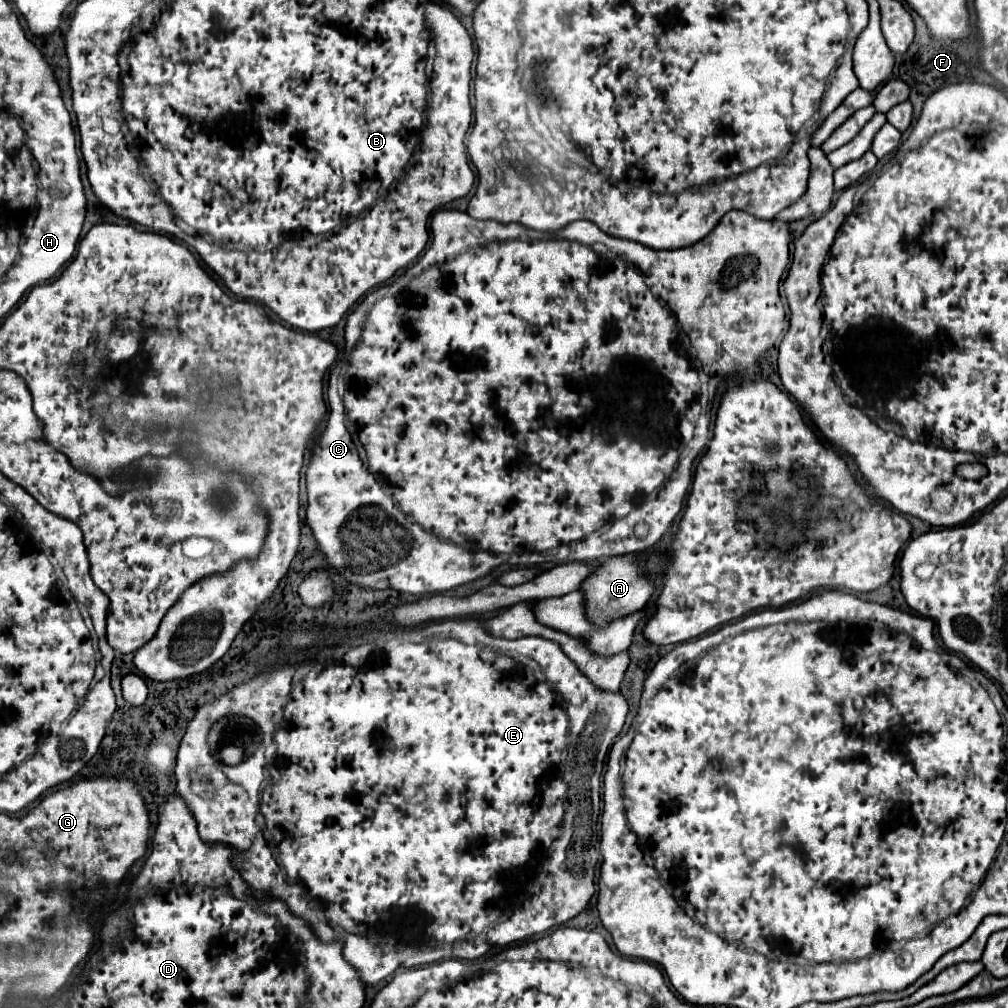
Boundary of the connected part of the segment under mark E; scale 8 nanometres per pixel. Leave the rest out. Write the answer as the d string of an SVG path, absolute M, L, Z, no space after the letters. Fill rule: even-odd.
M446 619L444 621L435 621L430 622L425 627L420 626L412 629L390 629L390 631L362 631L360 628L353 629L352 633L348 633L347 636L341 637L338 641L338 644L342 644L346 642L349 638L352 643L356 643L356 647L354 649L350 649L350 651L346 651L342 657L338 657L336 661L332 661L332 663L320 663L320 661L313 661L309 660L305 663L305 665L290 667L288 663L278 663L276 665L276 669L274 671L266 671L266 673L260 673L260 675L256 675L254 679L250 679L248 683L242 683L242 685L238 685L238 687L234 687L232 691L228 691L226 695L222 695L222 697L218 697L216 701L212 701L212 703L206 703L204 707L200 707L198 711L196 711L196 715L192 717L192 721L188 723L188 729L186 729L186 735L182 737L182 743L180 743L180 749L178 749L178 761L176 761L176 791L182 795L182 799L186 801L186 805L192 809L192 813L194 813L194 817L196 817L196 821L198 821L198 831L200 831L200 837L206 841L222 841L222 843L230 843L232 847L238 847L240 851L242 851L242 857L238 857L236 859L236 865L240 867L240 871L242 871L242 877L252 885L252 889L254 889L254 893L256 895L260 895L260 897L280 897L280 899L284 899L286 903L288 903L288 907L290 907L290 911L292 913L296 913L298 917L304 917L310 925L312 925L312 929L316 931L316 935L320 937L320 939L338 939L338 935L336 935L336 927L340 927L340 929L344 929L346 931L346 949L344 949L344 955L346 955L346 959L356 967L356 971L360 973L360 979L364 981L364 983L370 983L370 985L374 985L374 983L378 983L378 981L382 981L384 977L388 977L388 975L392 975L398 967L418 967L418 965L428 965L428 963L434 963L434 961L442 961L442 959L452 959L452 957L458 957L458 959L468 959L468 961L472 961L472 959L478 959L478 957L482 957L482 955L486 955L492 947L506 947L506 945L510 945L510 943L518 943L518 941L526 941L526 939L532 939L532 937L536 937L536 935L544 935L550 927L554 927L554 925L560 925L560 923L566 923L568 919L572 919L572 917L576 917L580 911L584 911L584 907L588 905L588 901L590 901L590 897L594 895L594 891L596 891L596 887L594 887L594 867L596 867L596 861L598 861L598 815L600 815L600 775L602 775L602 769L604 769L604 759L608 755L610 751L610 747L612 743L614 743L614 739L616 739L616 735L620 733L620 729L622 729L622 725L624 725L624 719L626 719L626 713L628 713L628 703L626 703L626 699L620 695L620 693L608 693L608 691L598 691L596 687L592 687L590 685L590 681L576 669L576 665L562 653L562 649L556 645L556 643L552 643L552 641L548 641L548 639L542 639L542 637L522 637L522 639L516 639L516 641L508 641L508 639L496 639L496 637L492 637L492 635L488 635L482 627L480 627L480 620L476 619ZM458 631L466 631L466 635L470 635L470 639L474 639L474 643L470 643L468 639L464 641L464 639L460 639L458 637ZM362 637L368 637L368 643L364 643L362 641ZM512 655L522 655L522 663L518 663L516 659L512 659ZM228 745L236 745L236 747L242 747L244 749L244 761L242 763L238 763L238 765L224 765L222 763L222 759L220 759L220 751L224 749L224 747L228 747ZM272 748L273 753L275 756L276 761L272 761L272 763L268 765L272 765L272 769L270 769L270 775L272 775L272 779L270 779L270 783L262 789L262 797L260 797L260 801L262 801L262 815L264 815L264 819L266 819L266 827L272 831L272 847L268 845L268 841L264 839L264 835L262 835L262 831L260 831L260 825L258 825L258 807L260 807L259 803L259 794L260 785L264 781L264 771L266 771L266 757L264 757L264 751L266 749ZM566 749L566 769L564 769L564 775L560 773L560 769L558 769L558 763L560 763L560 755L562 755L562 751ZM202 765L214 765L214 767L218 767L224 775L226 775L226 779L228 779L228 783L222 787L222 789L218 789L216 791L216 795L214 797L207 796L206 788L200 787L200 793L194 793L194 788L196 785L199 785L201 780L198 780L198 769L202 767ZM536 849L540 849L544 855L543 866L539 867L534 874L529 876L529 880L532 881L540 881L542 882L542 887L538 893L532 896L527 896L522 903L522 906L518 907L516 911L508 917L508 919L504 919L502 923L498 923L498 913L500 913L500 909L498 909L498 893L504 893L506 889L504 889L504 877L511 877L511 871L514 875L518 875L522 869L524 869L524 865L532 859L532 851L536 851ZM482 933L486 933L486 939L470 939L472 935L480 935L482 937Z

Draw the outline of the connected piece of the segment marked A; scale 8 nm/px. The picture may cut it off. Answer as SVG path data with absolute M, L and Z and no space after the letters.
M624 555L624 557L606 559L596 571L592 571L592 575L580 585L578 591L584 597L584 603L586 603L584 607L586 607L586 615L590 615L588 617L590 623L596 627L602 627L602 625L608 625L610 621L616 621L620 617L626 617L644 609L646 601L654 593L654 587L650 581L638 575L636 557Z

